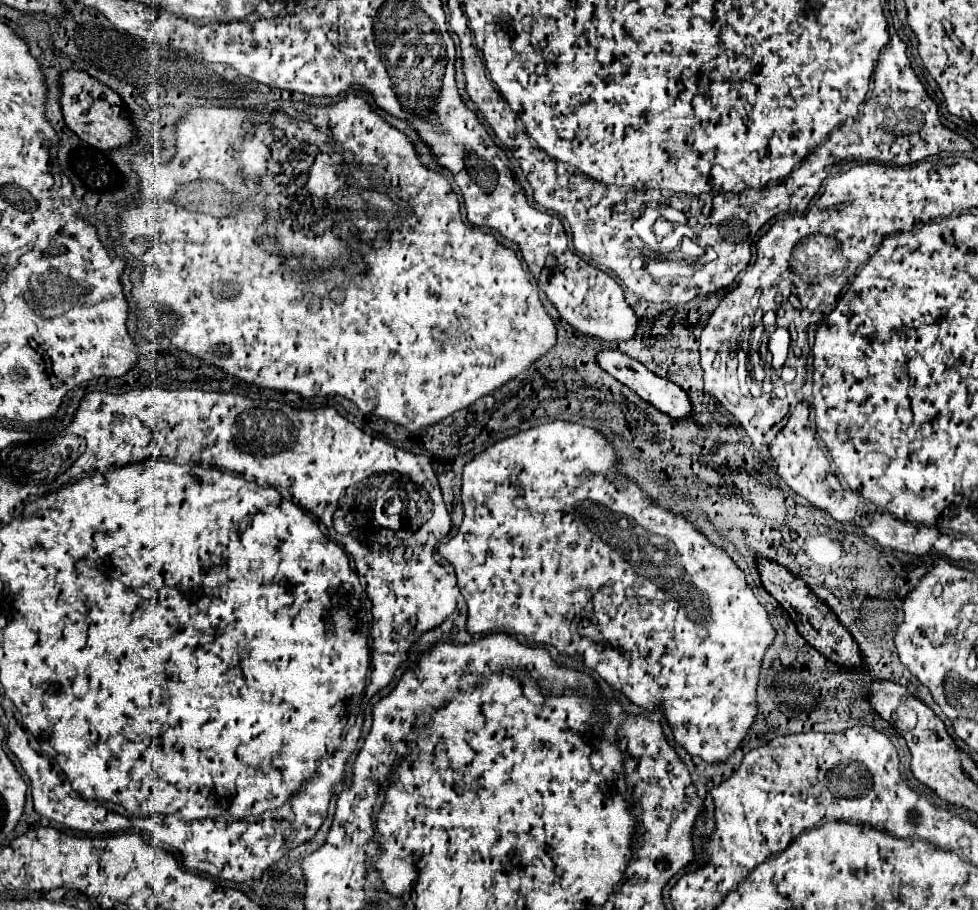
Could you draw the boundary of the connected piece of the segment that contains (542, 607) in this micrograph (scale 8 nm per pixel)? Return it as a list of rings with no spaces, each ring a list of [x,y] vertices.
[[[552,421],[540,427],[532,427],[526,431],[520,431],[512,437],[506,437],[502,441],[496,441],[488,449],[484,449],[480,455],[476,455],[472,461],[464,465],[462,475],[462,505],[464,505],[464,519],[460,523],[458,533],[438,547],[438,553],[450,561],[450,565],[456,571],[458,587],[468,603],[468,621],[466,629],[468,633],[488,633],[496,627],[508,627],[508,633],[524,635],[526,641],[534,645],[552,645],[562,655],[580,655],[578,647],[570,647],[572,643],[572,621],[578,619],[578,607],[592,607],[590,615],[586,613],[590,621],[600,619],[596,629],[604,637],[608,645],[596,644],[596,657],[584,657],[584,665],[592,671],[596,671],[612,689],[620,691],[630,703],[654,711],[660,707],[670,721],[670,729],[674,731],[674,739],[678,745],[682,745],[692,757],[702,757],[706,763],[718,763],[726,761],[734,751],[740,747],[742,739],[748,735],[752,723],[758,715],[758,703],[756,703],[756,689],[758,689],[758,675],[762,667],[764,653],[774,643],[776,631],[770,621],[770,613],[758,603],[752,589],[746,583],[744,571],[732,561],[732,557],[718,545],[710,543],[698,527],[694,527],[692,521],[688,521],[684,515],[676,515],[674,511],[668,511],[654,501],[650,501],[644,491],[632,483],[628,477],[620,475],[618,471],[618,455],[614,451],[614,445],[606,439],[606,435],[594,427],[586,427],[572,421]]]

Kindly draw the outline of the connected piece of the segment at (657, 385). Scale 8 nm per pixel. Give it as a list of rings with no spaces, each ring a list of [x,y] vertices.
[[[602,351],[602,353],[598,353],[596,359],[598,359],[598,365],[604,367],[604,371],[608,371],[612,377],[616,377],[620,383],[624,383],[626,387],[630,387],[630,389],[632,389],[634,393],[638,393],[644,401],[648,401],[650,405],[654,405],[656,409],[660,409],[662,413],[666,413],[668,417],[672,417],[672,419],[676,419],[676,421],[680,421],[680,419],[690,419],[690,417],[692,417],[694,411],[692,411],[690,397],[688,397],[688,393],[686,393],[680,385],[676,385],[676,383],[672,383],[672,381],[668,381],[668,379],[664,379],[664,377],[652,373],[652,371],[646,369],[642,363],[630,359],[630,357],[624,355],[624,353],[618,353],[618,351]]]

